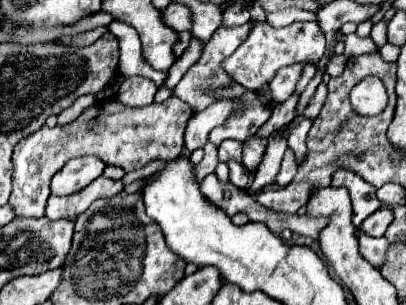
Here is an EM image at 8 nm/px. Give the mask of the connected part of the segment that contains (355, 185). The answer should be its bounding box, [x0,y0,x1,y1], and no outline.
[331,169,381,227]

